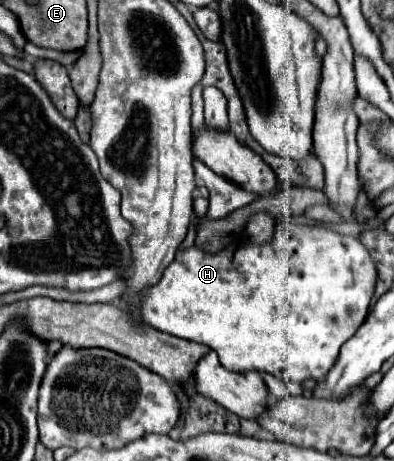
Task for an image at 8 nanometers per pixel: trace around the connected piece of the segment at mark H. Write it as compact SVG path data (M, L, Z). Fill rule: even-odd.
M284 222L284 224L276 226L276 234L274 234L270 244L254 246L254 244L232 242L230 246L226 246L218 254L204 254L198 248L188 248L184 252L178 252L174 262L164 270L160 282L154 286L146 286L142 292L138 292L136 312L146 324L150 324L156 330L162 330L162 332L168 332L172 336L180 336L184 340L194 340L194 342L210 346L212 350L218 352L220 362L228 370L238 370L238 372L240 370L264 370L264 372L270 372L282 380L294 380L294 382L304 382L306 378L320 380L320 376L324 376L324 372L328 372L328 368L336 362L340 346L346 340L350 340L354 336L354 332L360 328L360 324L364 322L364 318L368 314L370 298L374 294L374 282L376 282L376 266L374 266L368 250L362 246L362 242L358 238L342 236L342 234L336 234L336 232L330 232L324 228L316 228L316 226L306 226L306 224L300 226L300 224Z

